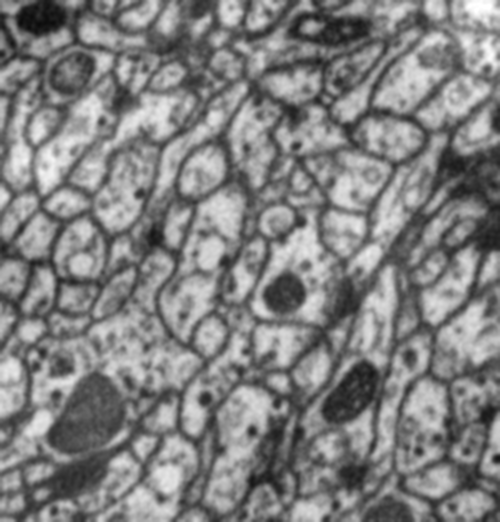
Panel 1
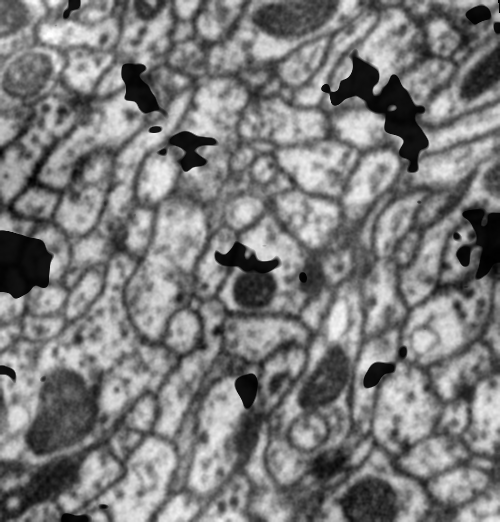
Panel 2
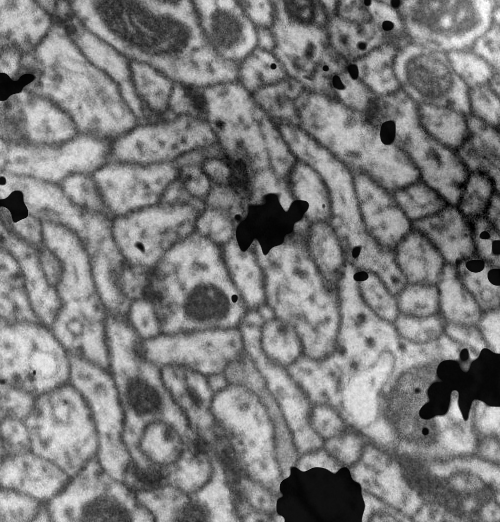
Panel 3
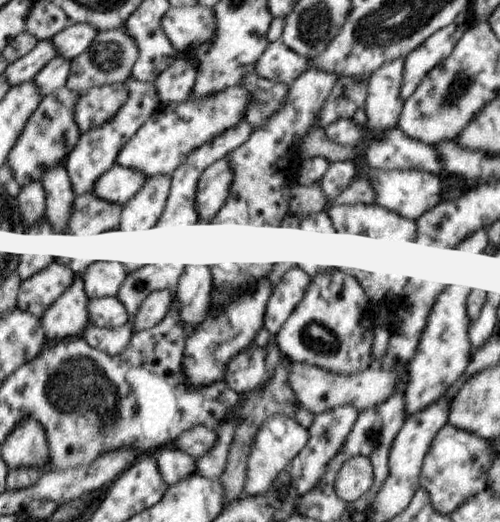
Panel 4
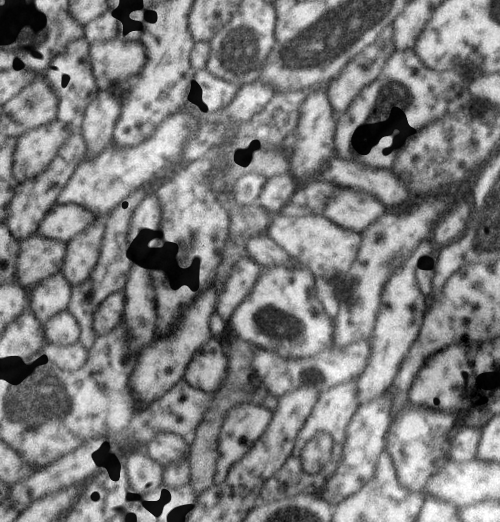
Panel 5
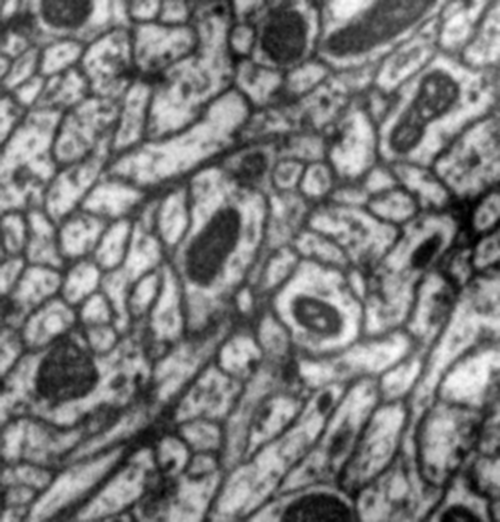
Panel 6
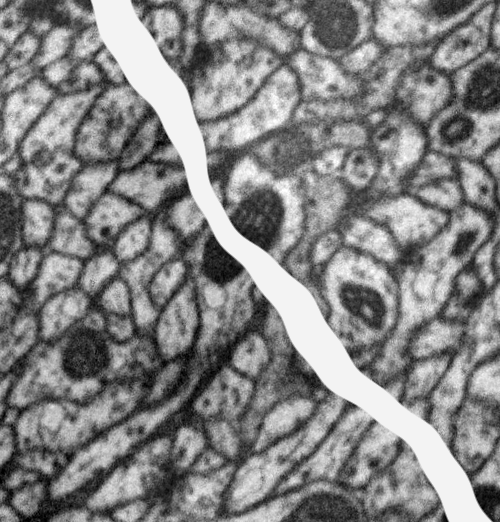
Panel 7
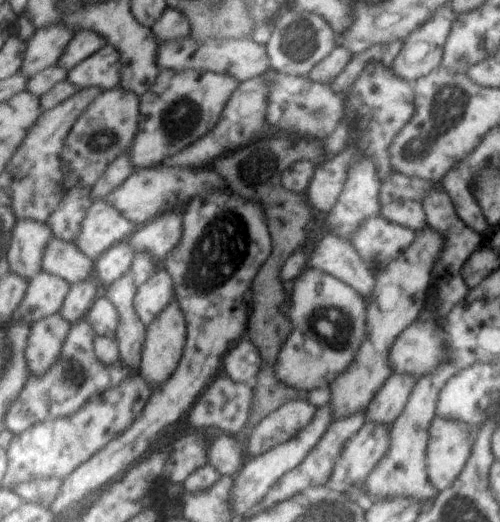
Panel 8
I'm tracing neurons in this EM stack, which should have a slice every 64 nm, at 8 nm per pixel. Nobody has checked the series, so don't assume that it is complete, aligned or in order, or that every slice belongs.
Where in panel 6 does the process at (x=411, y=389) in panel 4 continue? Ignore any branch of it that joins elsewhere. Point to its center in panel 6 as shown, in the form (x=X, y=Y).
(x=436, y=295)

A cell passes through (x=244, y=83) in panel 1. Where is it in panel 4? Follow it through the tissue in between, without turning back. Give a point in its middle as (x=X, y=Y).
(x=163, y=273)

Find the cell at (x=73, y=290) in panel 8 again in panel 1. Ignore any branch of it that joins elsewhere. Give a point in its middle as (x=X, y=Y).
(x=80, y=254)

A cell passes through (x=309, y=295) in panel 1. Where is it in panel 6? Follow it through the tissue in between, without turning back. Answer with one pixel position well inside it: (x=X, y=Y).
(x=317, y=305)

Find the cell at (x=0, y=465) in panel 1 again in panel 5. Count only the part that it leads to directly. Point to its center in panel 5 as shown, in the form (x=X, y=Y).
(x=44, y=413)

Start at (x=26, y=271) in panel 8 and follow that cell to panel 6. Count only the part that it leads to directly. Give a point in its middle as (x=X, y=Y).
(x=14, y=228)

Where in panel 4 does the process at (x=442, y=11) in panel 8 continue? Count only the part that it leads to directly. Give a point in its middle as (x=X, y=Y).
(x=439, y=46)

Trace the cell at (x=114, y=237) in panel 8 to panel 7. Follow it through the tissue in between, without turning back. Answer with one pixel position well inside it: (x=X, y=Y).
(x=112, y=214)

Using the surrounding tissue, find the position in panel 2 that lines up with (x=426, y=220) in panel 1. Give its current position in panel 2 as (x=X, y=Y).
(x=389, y=201)

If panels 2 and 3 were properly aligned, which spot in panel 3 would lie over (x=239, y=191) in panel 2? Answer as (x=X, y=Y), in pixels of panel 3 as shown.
(x=222, y=202)

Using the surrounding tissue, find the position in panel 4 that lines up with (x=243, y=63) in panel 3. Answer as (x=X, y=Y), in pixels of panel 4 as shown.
(x=292, y=55)

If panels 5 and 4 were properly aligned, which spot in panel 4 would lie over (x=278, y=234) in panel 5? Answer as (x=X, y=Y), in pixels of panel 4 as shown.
(x=339, y=220)

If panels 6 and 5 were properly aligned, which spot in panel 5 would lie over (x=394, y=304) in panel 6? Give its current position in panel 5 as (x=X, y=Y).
(x=364, y=314)

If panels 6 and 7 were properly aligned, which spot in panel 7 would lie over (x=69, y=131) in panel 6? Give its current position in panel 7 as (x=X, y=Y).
(x=90, y=118)

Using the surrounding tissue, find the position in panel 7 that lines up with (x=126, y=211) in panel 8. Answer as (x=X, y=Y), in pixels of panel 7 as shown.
(x=147, y=198)

